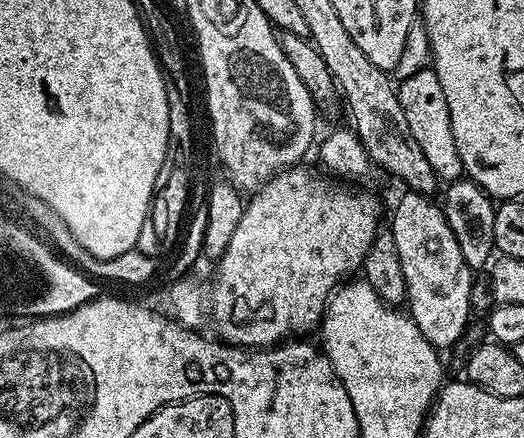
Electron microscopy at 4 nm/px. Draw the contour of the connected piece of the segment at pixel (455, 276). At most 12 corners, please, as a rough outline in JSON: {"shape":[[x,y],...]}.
{"shape":[[404,192],[389,228],[406,308],[443,351],[471,313],[473,271],[447,216]]}

